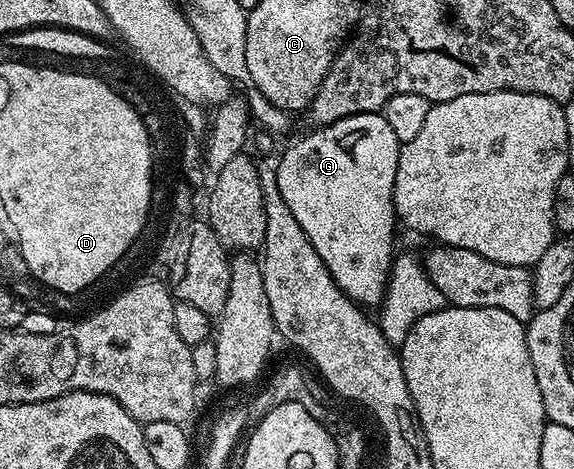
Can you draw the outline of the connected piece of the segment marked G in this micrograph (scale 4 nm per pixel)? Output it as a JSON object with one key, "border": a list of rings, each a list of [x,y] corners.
{"border":[[[364,112],[348,116],[342,120],[337,120],[334,124],[326,124],[318,127],[317,132],[310,136],[305,136],[302,140],[297,140],[281,156],[281,161],[276,161],[275,167],[278,176],[279,193],[283,196],[283,201],[295,216],[295,222],[303,228],[303,232],[310,239],[311,246],[315,248],[319,258],[326,264],[331,278],[348,296],[362,306],[380,305],[382,298],[385,297],[385,287],[389,281],[389,271],[393,265],[395,249],[393,249],[393,224],[395,225],[395,213],[393,210],[393,187],[395,186],[395,170],[399,166],[399,154],[401,153],[401,143],[395,138],[395,130],[387,126],[384,115],[381,112]]]}

